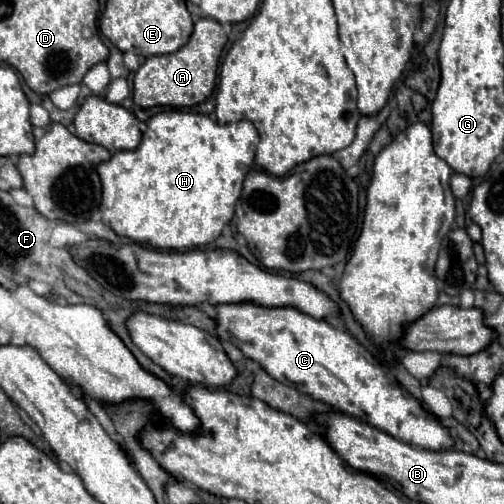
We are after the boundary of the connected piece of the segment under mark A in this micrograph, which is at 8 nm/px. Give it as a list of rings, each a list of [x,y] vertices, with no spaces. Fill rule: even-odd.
[[[198,19],[188,43],[170,55],[148,57],[134,75],[134,103],[140,107],[192,107],[206,101],[216,85],[218,63],[228,37],[224,27],[214,19]]]

